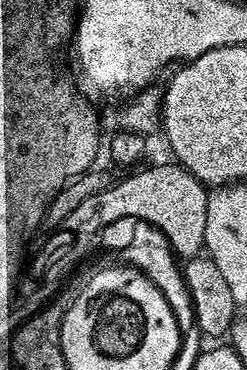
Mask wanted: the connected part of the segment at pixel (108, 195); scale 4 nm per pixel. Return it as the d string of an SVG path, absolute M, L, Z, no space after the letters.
M175 161L148 167L145 171L133 170L121 183L113 182L99 195L84 201L72 217L72 227L96 227L100 219L109 228L122 217L136 217L160 230L177 256L196 257L204 251L206 237L206 205L210 194L205 184L198 182L189 171Z

